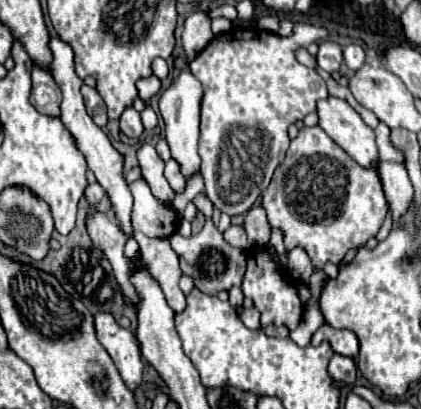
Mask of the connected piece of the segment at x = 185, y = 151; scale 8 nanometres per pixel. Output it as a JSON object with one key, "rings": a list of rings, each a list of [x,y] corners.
{"rings":[[[183,71],[169,89],[163,91],[159,99],[159,111],[165,121],[165,139],[171,149],[171,157],[179,163],[179,169],[185,179],[191,179],[201,171],[201,159],[197,153],[197,141],[199,141],[199,99],[203,89],[199,87],[199,81],[189,73]]]}

